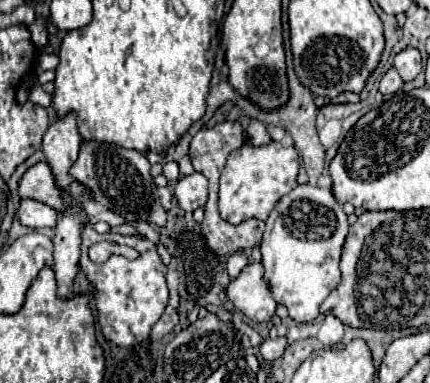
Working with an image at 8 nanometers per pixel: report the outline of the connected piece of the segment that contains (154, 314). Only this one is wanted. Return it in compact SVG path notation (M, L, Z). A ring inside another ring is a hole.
M86 225L86 243L82 243L80 268L88 283L94 289L92 301L96 307L98 327L102 331L102 337L108 343L114 343L122 349L136 347L144 343L150 335L152 325L162 317L166 305L168 305L168 287L166 287L166 265L160 261L156 247L150 239L140 237L124 237L116 233L96 233L90 225ZM100 241L118 241L122 245L130 245L136 251L140 251L140 257L130 261L126 257L112 255L106 263L92 263L88 257L88 249Z

